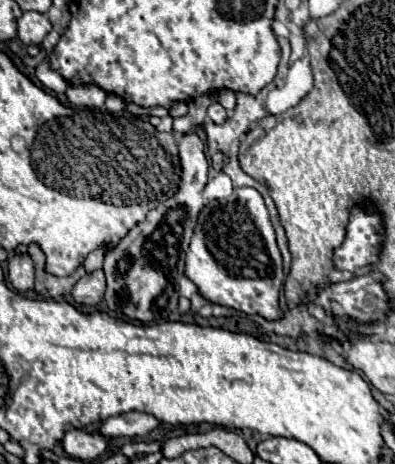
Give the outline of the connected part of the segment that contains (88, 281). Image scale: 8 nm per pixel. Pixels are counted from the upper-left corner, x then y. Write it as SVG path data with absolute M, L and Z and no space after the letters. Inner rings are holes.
M96 270L78 280L78 284L72 288L72 298L80 306L96 306L102 300L104 286L106 282L102 276L102 270Z

